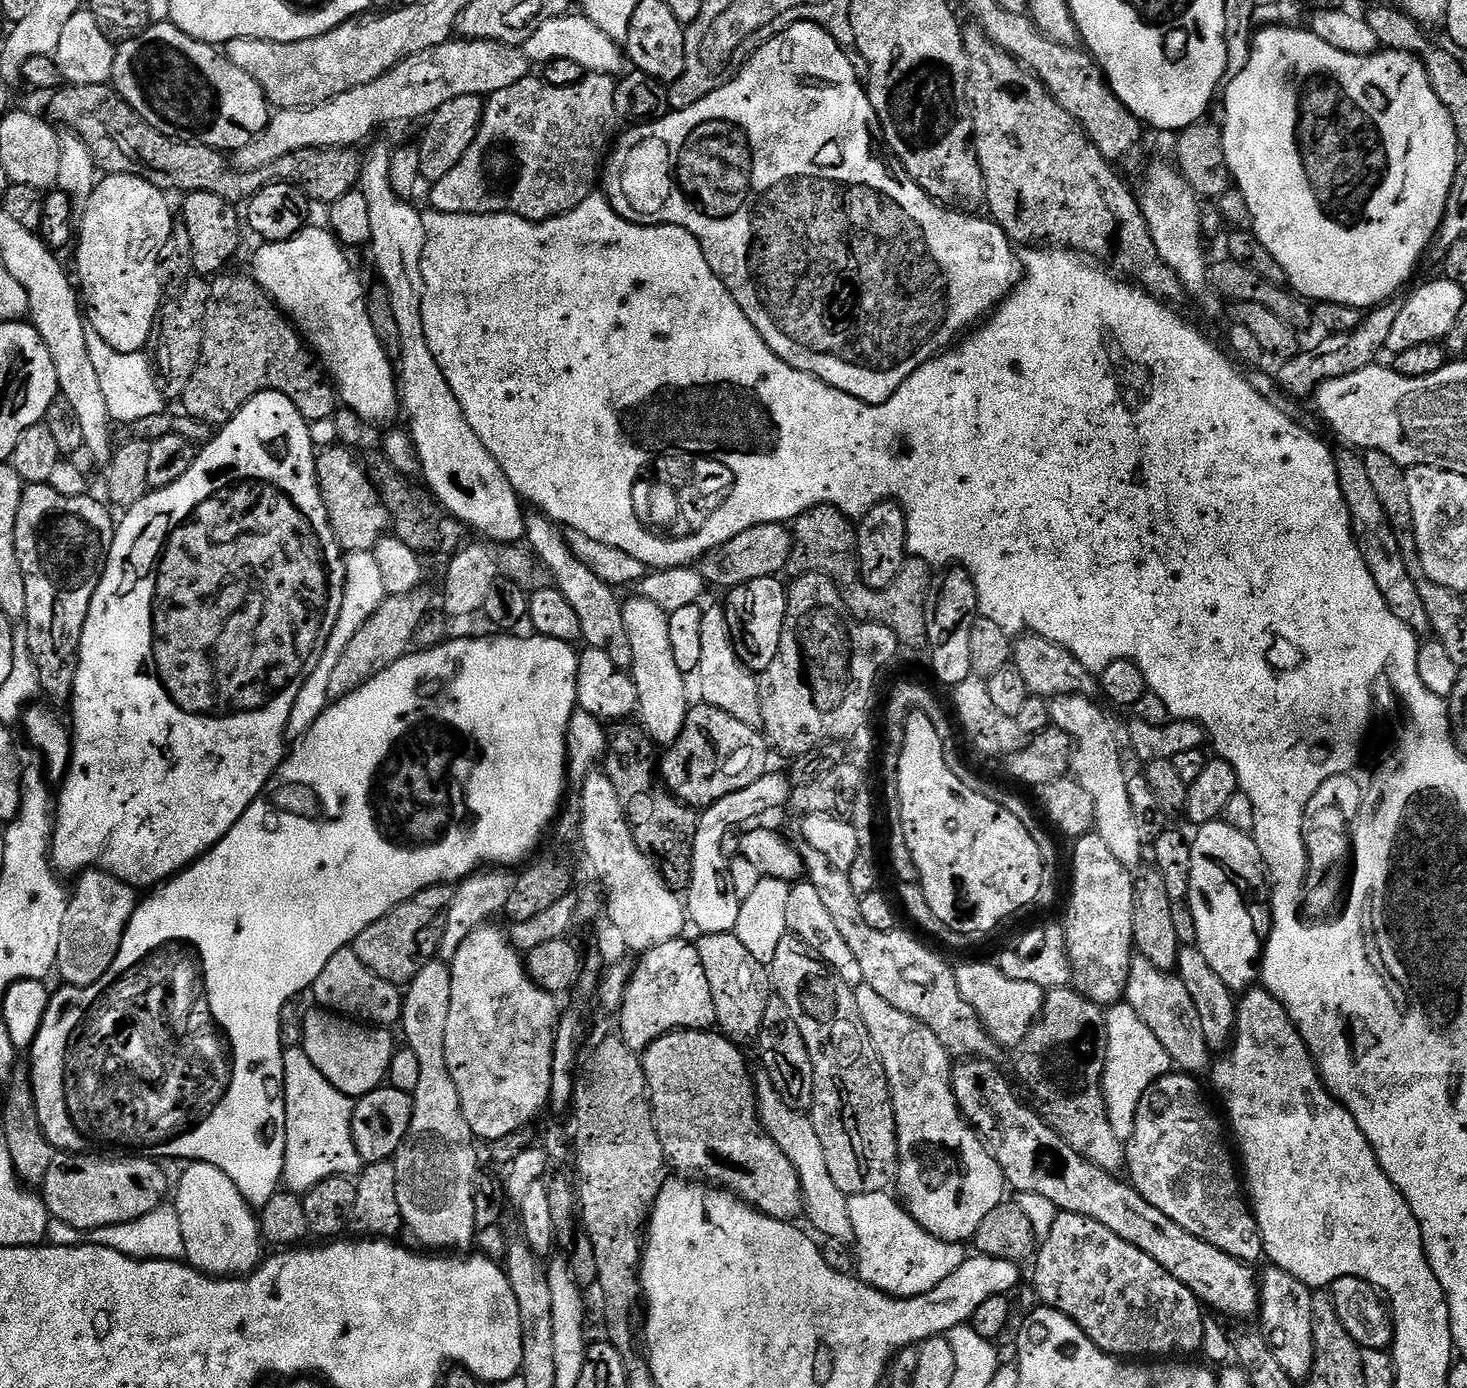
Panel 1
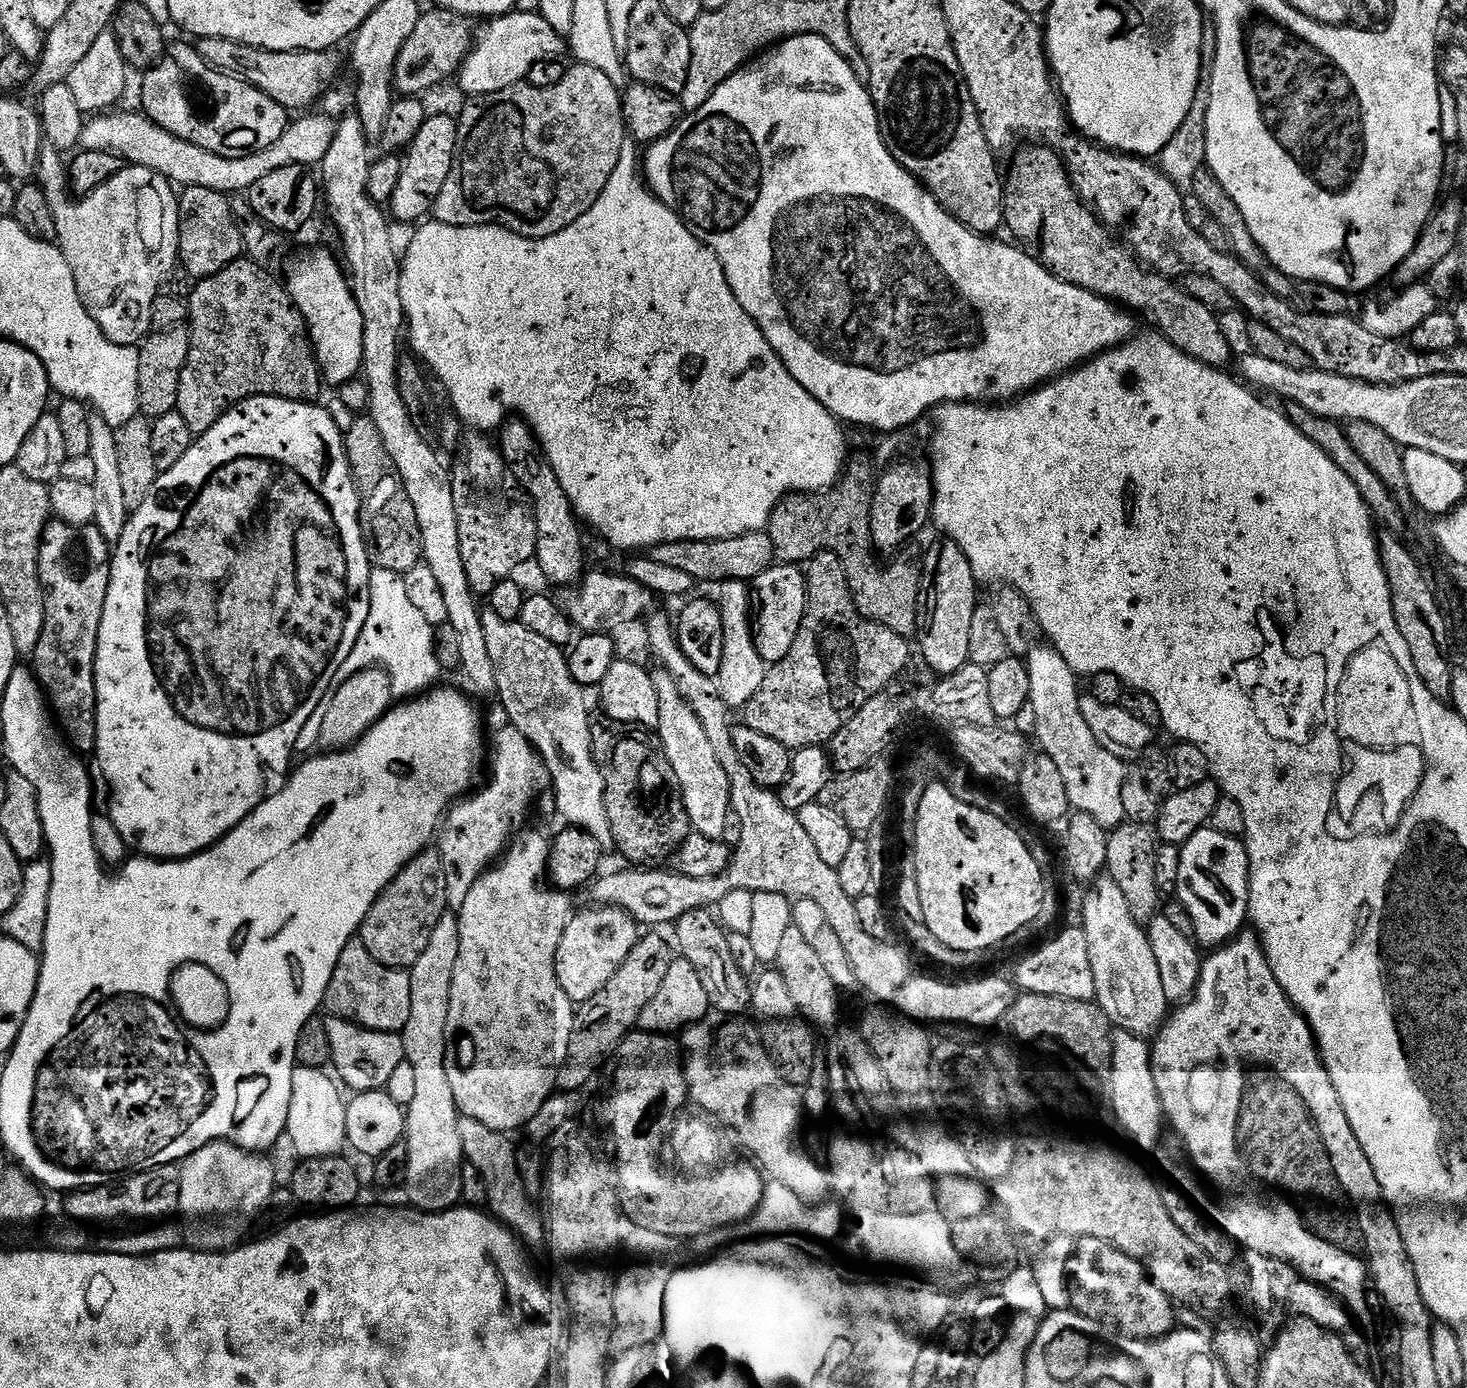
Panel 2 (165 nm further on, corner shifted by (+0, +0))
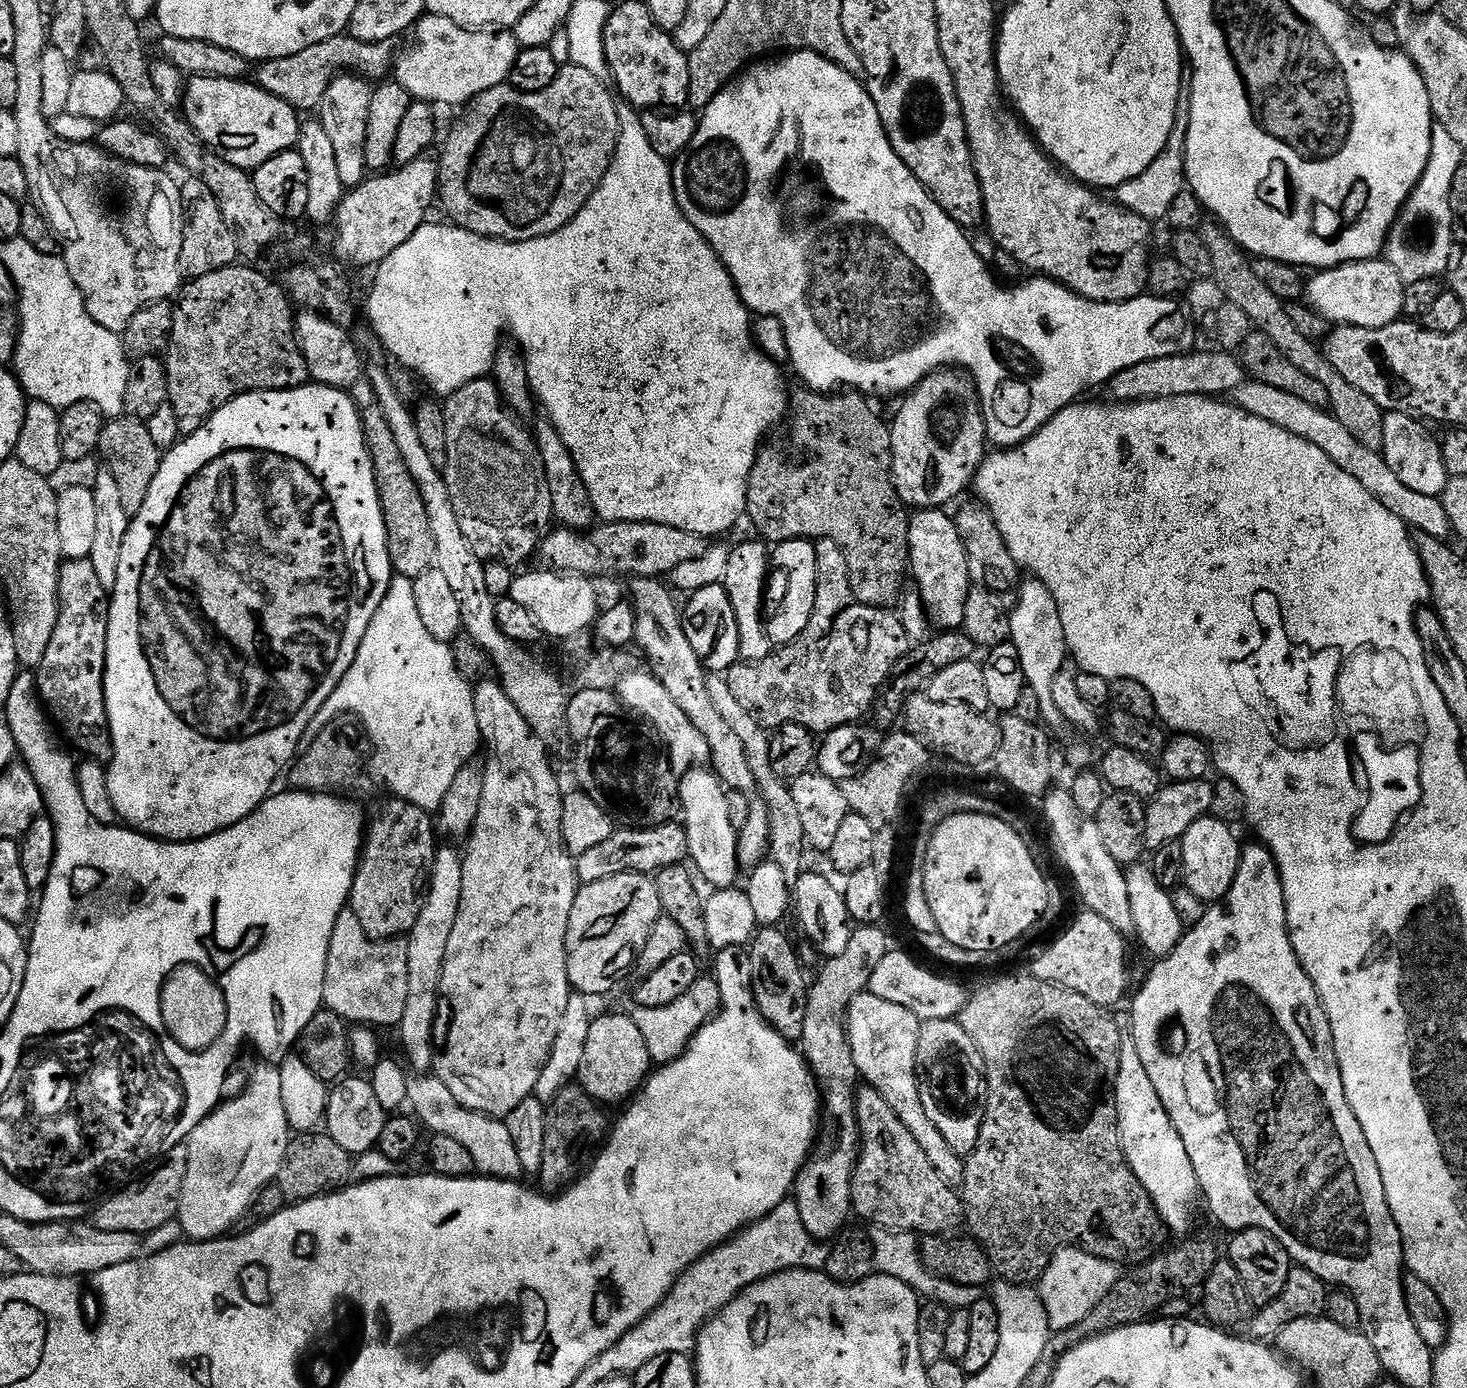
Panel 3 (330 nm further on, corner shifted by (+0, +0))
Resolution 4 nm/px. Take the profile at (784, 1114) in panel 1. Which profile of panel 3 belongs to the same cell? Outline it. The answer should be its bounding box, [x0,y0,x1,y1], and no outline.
[631,975,720,1066]

